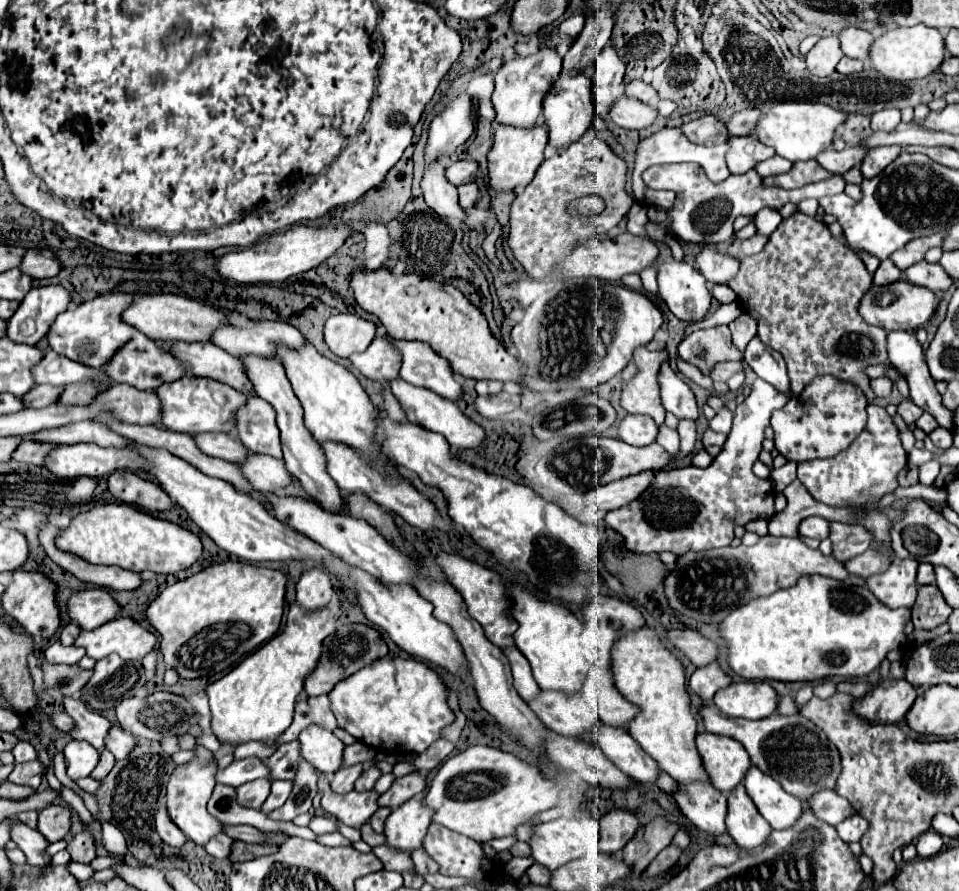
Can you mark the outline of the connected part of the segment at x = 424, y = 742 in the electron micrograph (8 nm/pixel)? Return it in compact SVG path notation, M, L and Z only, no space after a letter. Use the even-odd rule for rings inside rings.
M386 655L336 683L328 697L338 727L376 749L422 753L454 721L454 713L448 707L448 687L434 669L412 657L400 659Z

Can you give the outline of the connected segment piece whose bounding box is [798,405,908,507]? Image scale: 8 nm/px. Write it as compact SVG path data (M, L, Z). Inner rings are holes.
M868 405L868 423L858 439L838 455L830 459L816 459L798 465L798 479L806 485L810 495L826 505L834 507L862 507L870 501L880 501L886 493L892 493L898 483L896 475L906 467L906 451L898 439L898 431L892 417L880 405Z

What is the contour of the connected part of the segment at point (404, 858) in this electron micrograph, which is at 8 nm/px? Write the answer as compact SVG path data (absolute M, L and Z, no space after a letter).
M380 845L380 847L374 847L372 853L376 853L376 857L382 859L386 869L392 869L398 873L414 869L414 863L412 863L412 857L408 851L400 851L400 849L394 849L388 845Z

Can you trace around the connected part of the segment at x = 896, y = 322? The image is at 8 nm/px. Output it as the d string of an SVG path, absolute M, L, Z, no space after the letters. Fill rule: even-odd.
M898 279L896 283L890 283L884 287L872 285L866 291L864 299L860 301L862 319L866 319L866 323L882 327L886 331L892 331L892 329L914 331L916 327L924 325L934 315L934 311L936 311L936 295L930 289L908 283L906 279Z

